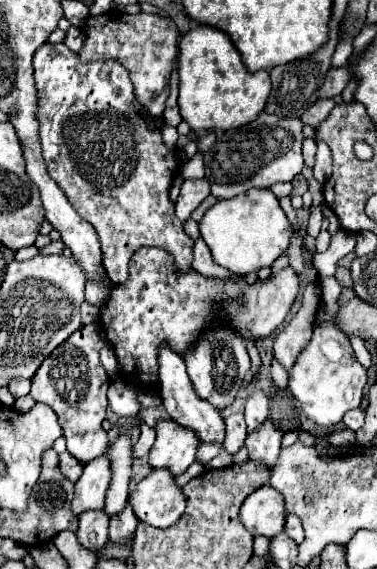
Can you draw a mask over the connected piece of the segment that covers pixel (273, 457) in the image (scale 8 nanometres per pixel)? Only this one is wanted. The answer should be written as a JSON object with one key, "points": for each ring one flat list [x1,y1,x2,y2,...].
{"points":[[270,420,264,422,260,430,254,430,246,438,246,448,250,450,250,458,272,468,280,454,280,440,282,440,282,432]]}

